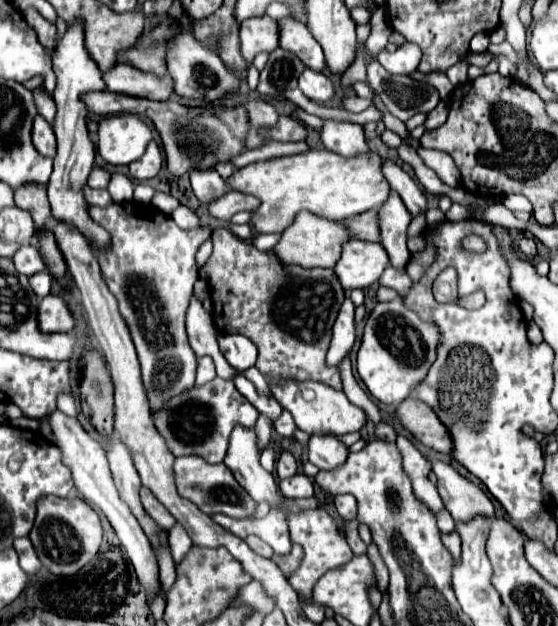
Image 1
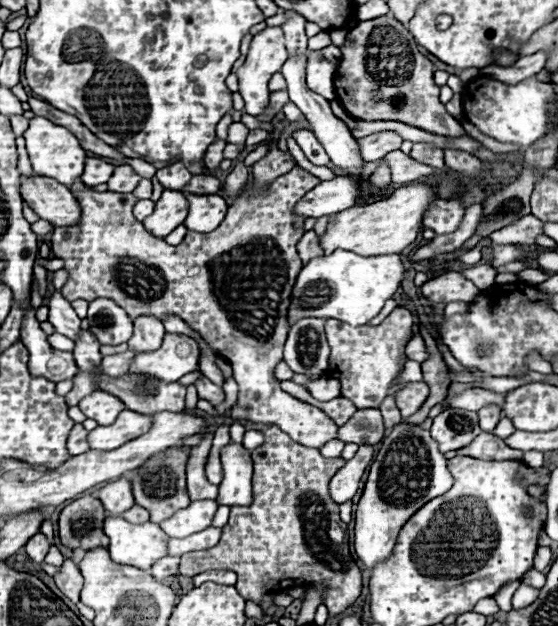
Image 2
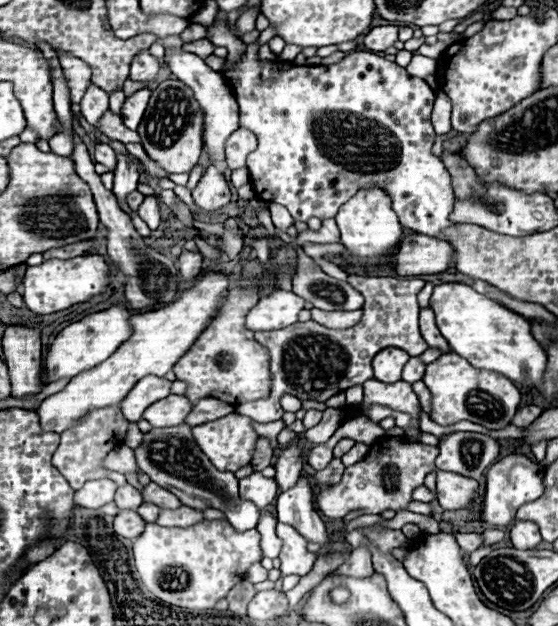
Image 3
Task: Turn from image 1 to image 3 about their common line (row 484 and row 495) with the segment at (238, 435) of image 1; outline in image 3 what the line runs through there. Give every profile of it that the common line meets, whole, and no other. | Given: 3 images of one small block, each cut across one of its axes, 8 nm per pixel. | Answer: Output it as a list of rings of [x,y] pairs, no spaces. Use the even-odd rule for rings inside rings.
[[[252,472],[250,476],[240,480],[240,496],[244,500],[252,500],[260,510],[264,510],[278,494],[278,482],[274,478],[262,476],[262,472]]]

